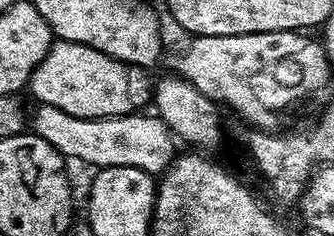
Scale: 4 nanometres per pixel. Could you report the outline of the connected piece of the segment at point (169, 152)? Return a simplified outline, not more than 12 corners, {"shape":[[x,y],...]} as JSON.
{"shape":[[35,105],[67,160],[161,175],[176,139],[153,113],[77,118]]}

